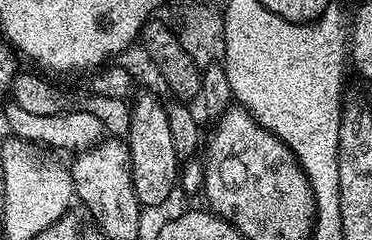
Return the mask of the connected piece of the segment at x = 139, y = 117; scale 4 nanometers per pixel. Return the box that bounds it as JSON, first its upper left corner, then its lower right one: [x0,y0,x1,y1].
[127,95,179,209]

